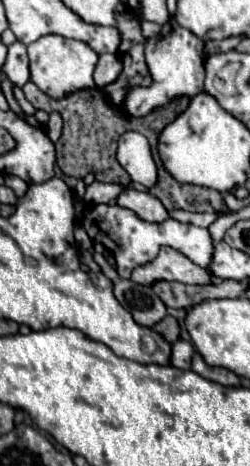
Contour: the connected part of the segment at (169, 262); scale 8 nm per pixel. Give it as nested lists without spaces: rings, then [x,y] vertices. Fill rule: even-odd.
[[[161,248],[153,262],[133,270],[131,280],[145,286],[151,286],[157,280],[177,280],[181,284],[205,286],[211,284],[211,274],[205,268],[193,264],[189,258],[181,256],[181,252],[173,252],[173,248]]]

